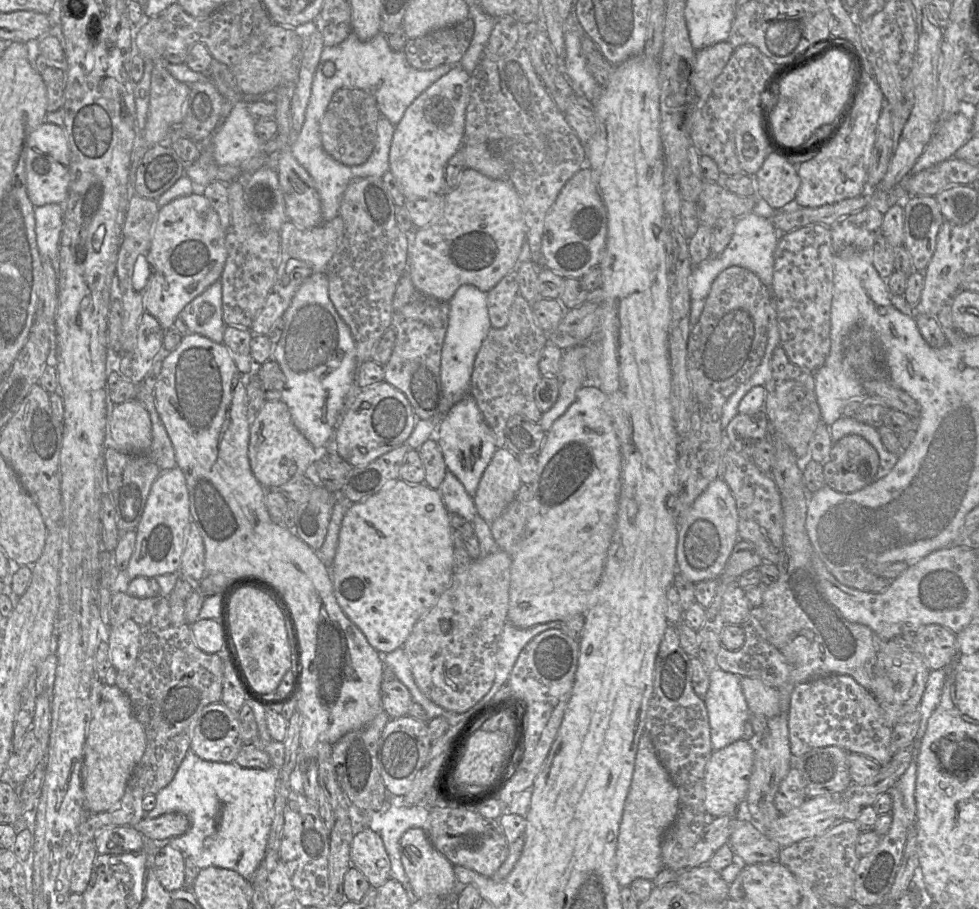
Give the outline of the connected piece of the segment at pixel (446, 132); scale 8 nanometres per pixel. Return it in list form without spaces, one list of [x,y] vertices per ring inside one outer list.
[[[460,64],[455,65],[408,106],[400,122],[395,126],[389,152],[389,171],[396,178],[405,199],[420,199],[444,194],[445,166],[464,143],[469,80],[470,74]]]

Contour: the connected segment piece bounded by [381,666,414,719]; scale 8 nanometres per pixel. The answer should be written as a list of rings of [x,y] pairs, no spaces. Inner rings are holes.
[[[385,666],[385,679],[381,685],[381,697],[382,697],[382,708],[391,718],[399,718],[406,716],[408,711],[412,705],[413,698],[410,694],[408,688],[398,680],[392,673],[386,673],[386,666]]]

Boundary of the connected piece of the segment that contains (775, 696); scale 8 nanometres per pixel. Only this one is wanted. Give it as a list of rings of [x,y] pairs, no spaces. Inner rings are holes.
[[[741,677],[741,687],[750,714],[760,714],[769,719],[780,713],[780,696],[777,688],[751,677]]]

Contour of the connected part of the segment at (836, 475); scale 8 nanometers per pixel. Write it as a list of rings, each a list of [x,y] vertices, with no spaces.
[[[847,435],[833,443],[829,458],[823,463],[825,483],[841,493],[852,493],[870,485],[879,467],[879,455],[875,448],[860,435]]]

